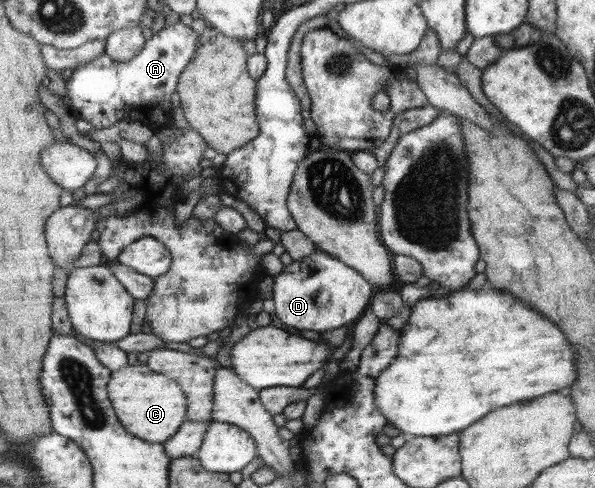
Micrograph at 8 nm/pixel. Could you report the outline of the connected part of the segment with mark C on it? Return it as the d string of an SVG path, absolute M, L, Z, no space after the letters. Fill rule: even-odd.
M126 365L111 372L107 393L123 427L129 433L154 444L163 444L175 435L187 418L187 395L171 377L148 368L148 365Z

